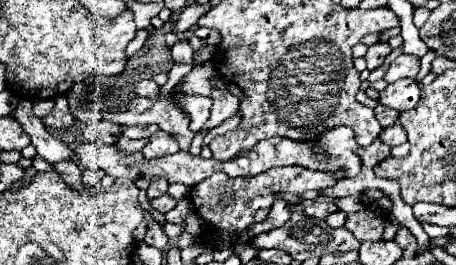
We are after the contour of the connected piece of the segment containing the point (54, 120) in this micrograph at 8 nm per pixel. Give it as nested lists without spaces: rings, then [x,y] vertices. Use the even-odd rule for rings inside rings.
[[[66,95],[58,97],[54,109],[42,119],[44,125],[48,125],[48,127],[52,127],[52,129],[66,129],[66,127],[70,127],[72,121],[74,121],[74,117],[72,117],[72,113],[70,113],[68,107],[70,107],[70,105],[68,105],[68,101],[66,101]]]

